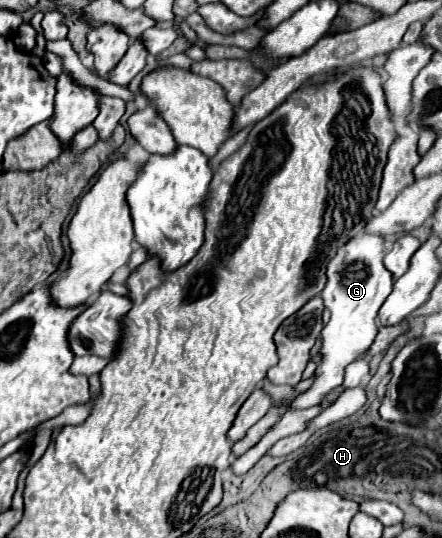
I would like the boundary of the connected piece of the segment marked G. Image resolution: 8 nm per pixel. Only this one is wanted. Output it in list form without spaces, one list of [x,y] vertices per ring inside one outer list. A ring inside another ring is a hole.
[[[362,232],[342,244],[334,258],[328,262],[328,282],[322,290],[324,306],[330,310],[330,322],[322,330],[322,364],[316,368],[316,382],[308,392],[300,394],[294,402],[296,408],[310,408],[320,404],[322,398],[336,386],[342,384],[344,368],[360,358],[376,338],[376,314],[384,304],[386,296],[392,292],[394,278],[384,266],[384,240],[382,236]]]

